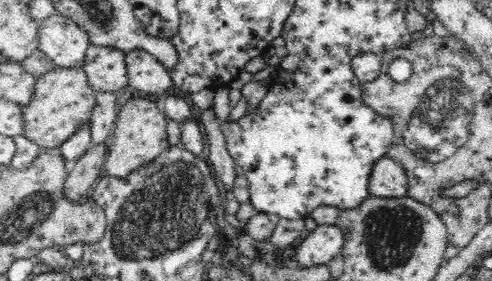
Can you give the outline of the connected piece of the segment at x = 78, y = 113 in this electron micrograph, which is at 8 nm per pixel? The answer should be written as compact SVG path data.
M55 67L36 78L35 88L30 101L20 106L24 136L43 151L55 151L70 138L84 120L91 119L95 102L95 91L87 82L82 68Z

